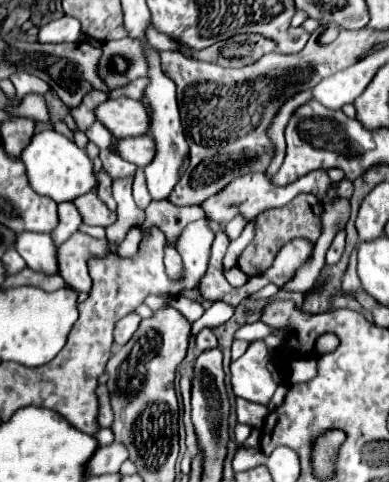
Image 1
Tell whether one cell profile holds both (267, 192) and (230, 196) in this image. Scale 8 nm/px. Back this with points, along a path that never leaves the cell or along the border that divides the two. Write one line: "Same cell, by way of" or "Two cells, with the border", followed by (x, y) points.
Same cell, by way of (241, 198)

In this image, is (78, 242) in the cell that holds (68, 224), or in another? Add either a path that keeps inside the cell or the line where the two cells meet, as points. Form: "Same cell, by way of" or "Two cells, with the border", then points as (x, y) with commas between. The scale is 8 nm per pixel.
Two cells, with the border (58, 246), (65, 243), (65, 241), (67, 241), (67, 239), (69, 239), (69, 237), (73, 235), (73, 233), (76, 233), (79, 230)

